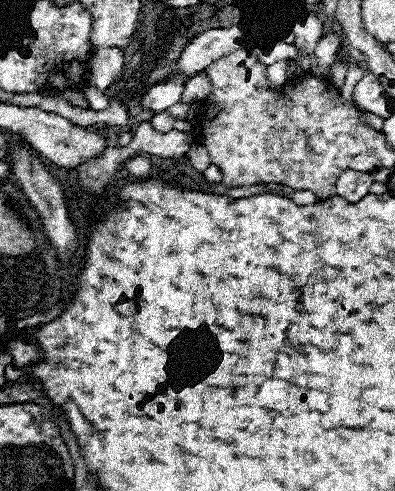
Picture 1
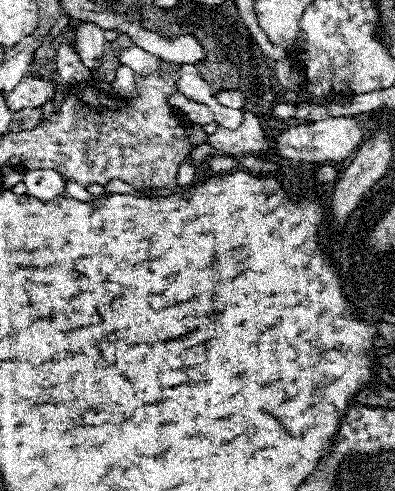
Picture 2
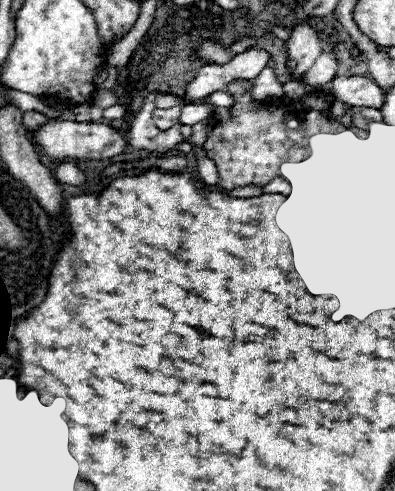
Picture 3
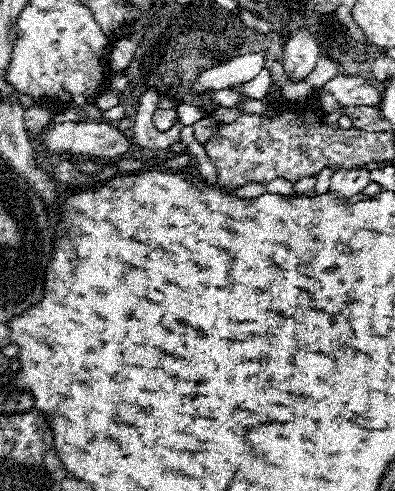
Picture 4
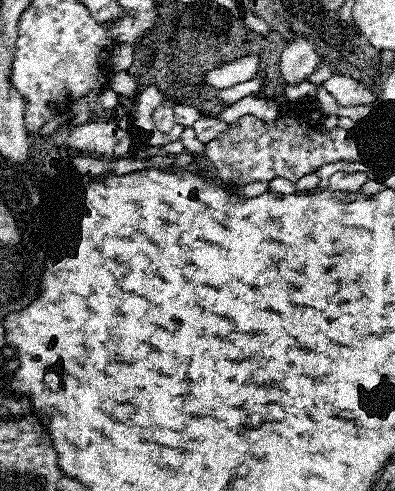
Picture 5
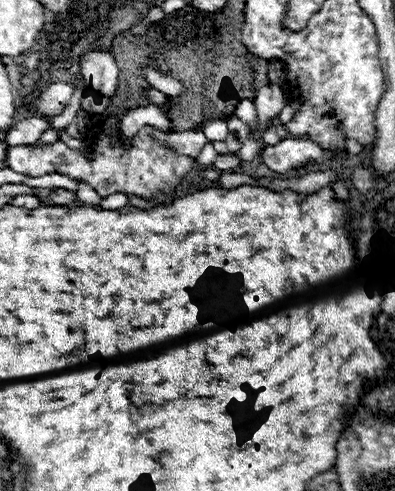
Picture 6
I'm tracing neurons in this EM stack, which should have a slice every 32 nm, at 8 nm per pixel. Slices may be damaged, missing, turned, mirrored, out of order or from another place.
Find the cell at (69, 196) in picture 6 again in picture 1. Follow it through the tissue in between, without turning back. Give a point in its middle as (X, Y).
(353, 186)

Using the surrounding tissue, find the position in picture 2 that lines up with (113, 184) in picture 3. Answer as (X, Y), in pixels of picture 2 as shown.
(281, 184)

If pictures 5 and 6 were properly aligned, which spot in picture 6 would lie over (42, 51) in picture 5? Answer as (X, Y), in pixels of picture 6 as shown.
(354, 59)

